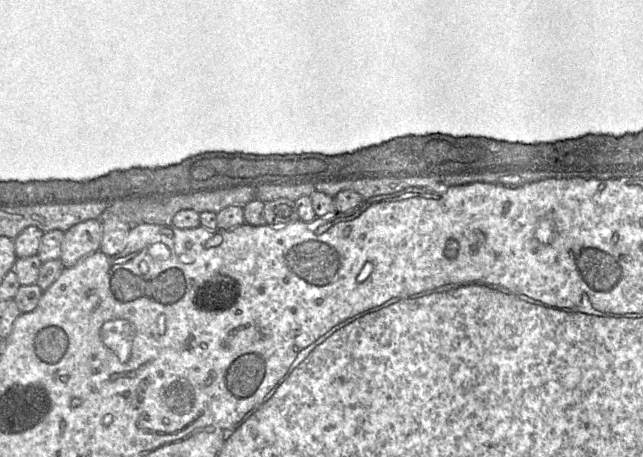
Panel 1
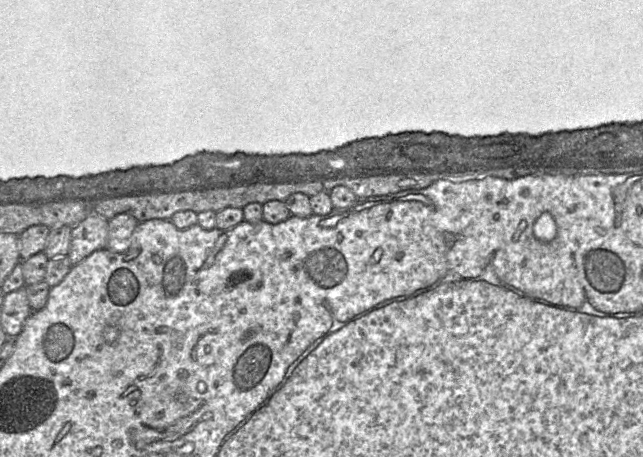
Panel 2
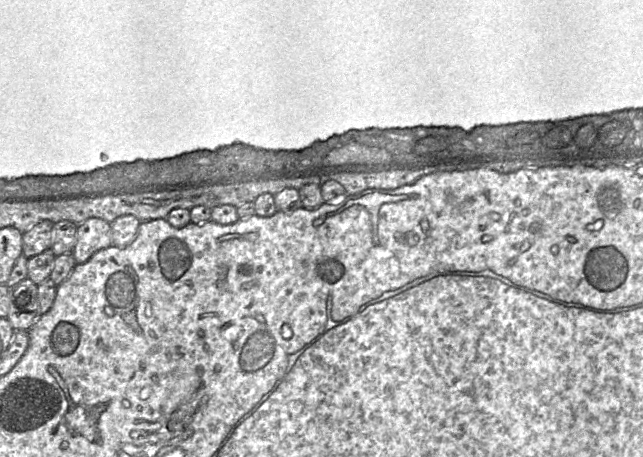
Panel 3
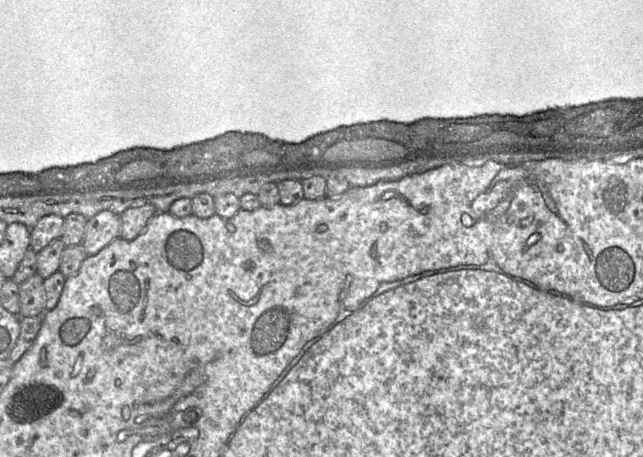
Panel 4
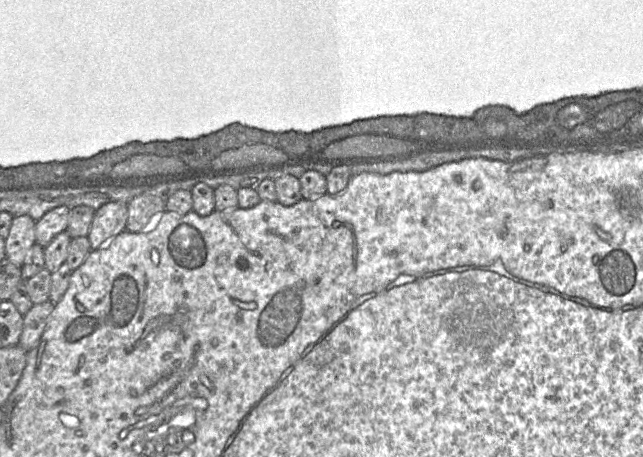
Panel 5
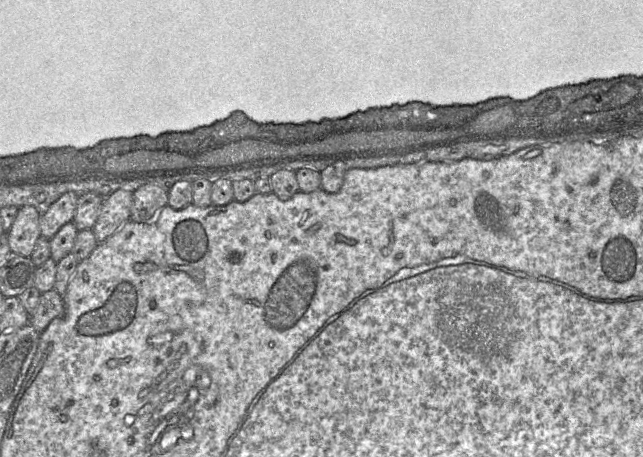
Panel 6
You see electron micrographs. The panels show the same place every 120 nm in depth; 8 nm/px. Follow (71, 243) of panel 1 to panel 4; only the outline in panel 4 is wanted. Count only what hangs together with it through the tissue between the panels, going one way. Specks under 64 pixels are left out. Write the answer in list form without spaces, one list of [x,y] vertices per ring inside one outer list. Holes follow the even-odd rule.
[[[105,210],[87,221],[84,239],[81,244],[88,256],[93,256],[120,235],[120,215]]]

